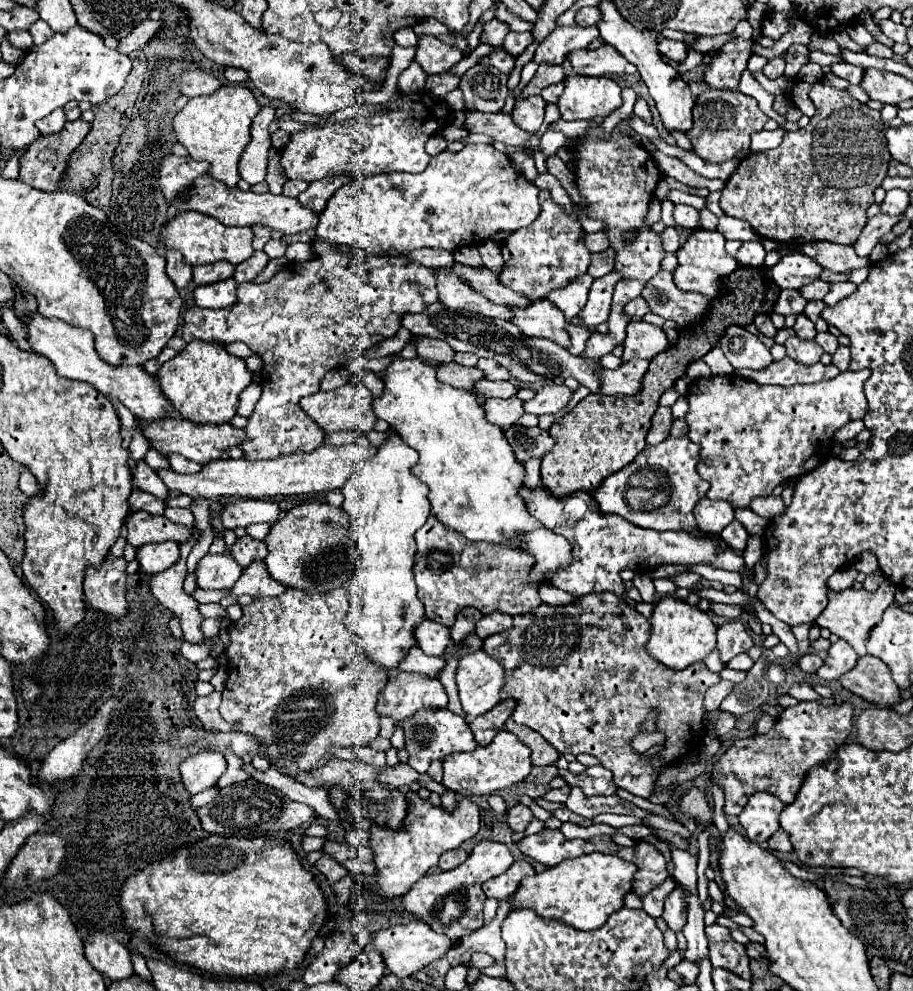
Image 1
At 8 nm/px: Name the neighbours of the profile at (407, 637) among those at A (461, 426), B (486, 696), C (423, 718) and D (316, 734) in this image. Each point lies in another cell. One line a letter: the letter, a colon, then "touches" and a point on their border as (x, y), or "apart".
A: touches (413, 466)
B: apart
C: apart
D: touches (355, 636)

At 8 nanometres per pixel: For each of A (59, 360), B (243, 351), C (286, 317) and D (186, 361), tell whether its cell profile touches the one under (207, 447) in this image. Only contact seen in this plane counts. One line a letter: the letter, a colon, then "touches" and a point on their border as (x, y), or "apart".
A: touches (155, 420)
B: apart
C: touches (245, 437)
D: touches (210, 423)

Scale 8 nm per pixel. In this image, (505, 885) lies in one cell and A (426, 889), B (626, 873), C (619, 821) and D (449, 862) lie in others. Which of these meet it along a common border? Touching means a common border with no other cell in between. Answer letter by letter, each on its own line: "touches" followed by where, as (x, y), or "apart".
A: touches (492, 878)
B: touches (520, 883)
C: apart
D: apart

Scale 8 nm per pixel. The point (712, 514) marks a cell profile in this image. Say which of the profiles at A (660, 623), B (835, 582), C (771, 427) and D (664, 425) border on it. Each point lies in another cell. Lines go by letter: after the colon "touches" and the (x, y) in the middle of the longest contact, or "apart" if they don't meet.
A: apart
B: apart
C: touches (722, 499)
D: apart

